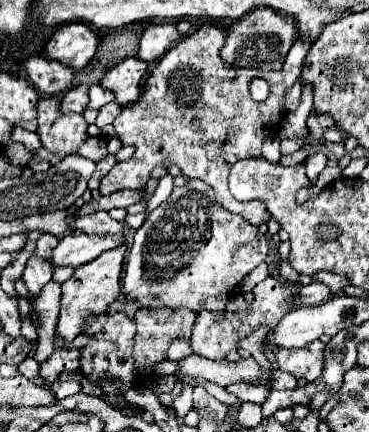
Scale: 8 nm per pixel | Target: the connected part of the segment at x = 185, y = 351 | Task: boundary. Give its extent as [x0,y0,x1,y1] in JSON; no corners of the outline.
[169,339,193,361]

